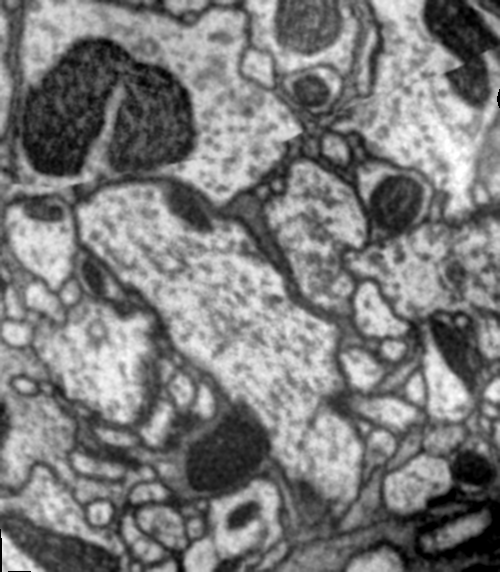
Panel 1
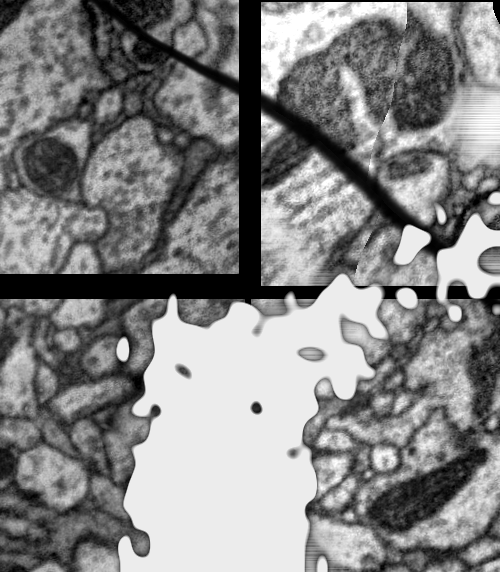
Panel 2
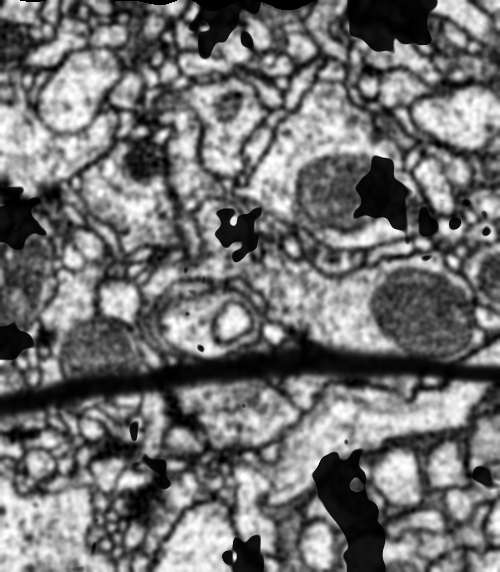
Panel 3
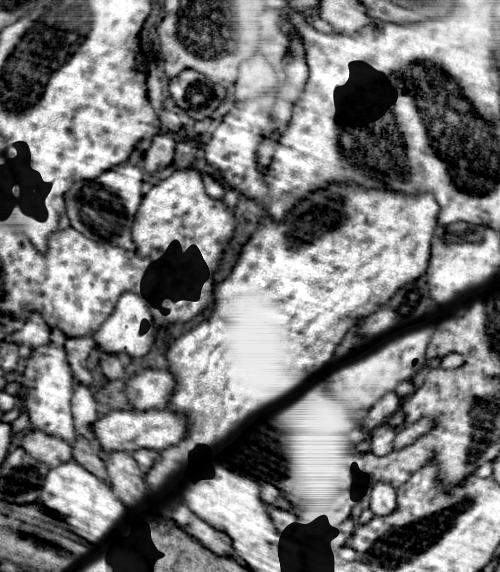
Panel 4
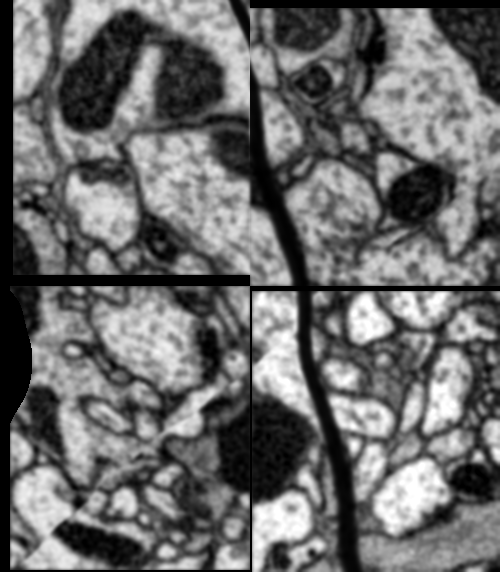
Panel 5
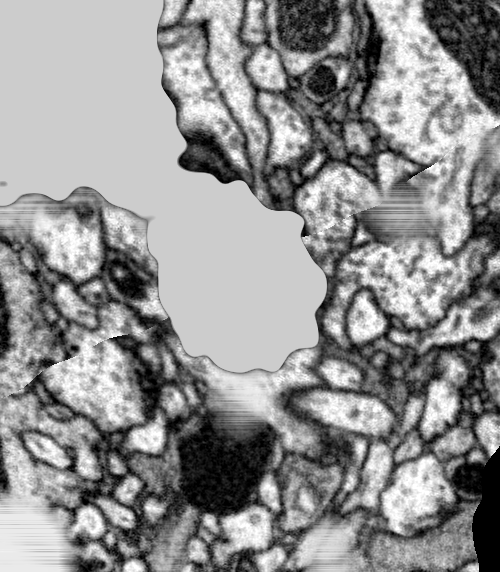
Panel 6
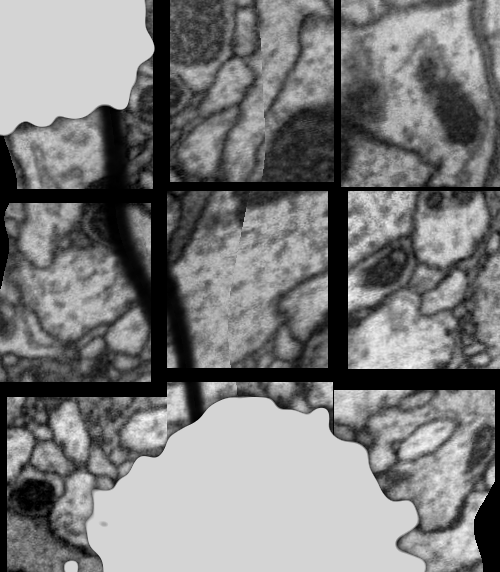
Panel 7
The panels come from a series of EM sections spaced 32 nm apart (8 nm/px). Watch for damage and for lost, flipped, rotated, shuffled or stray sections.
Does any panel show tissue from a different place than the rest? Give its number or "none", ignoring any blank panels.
3

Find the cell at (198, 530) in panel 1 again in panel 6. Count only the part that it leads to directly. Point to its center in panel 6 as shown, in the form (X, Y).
(196, 551)

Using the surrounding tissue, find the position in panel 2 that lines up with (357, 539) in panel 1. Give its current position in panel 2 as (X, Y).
(116, 524)

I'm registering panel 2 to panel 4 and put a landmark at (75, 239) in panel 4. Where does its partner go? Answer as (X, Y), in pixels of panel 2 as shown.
(27, 197)

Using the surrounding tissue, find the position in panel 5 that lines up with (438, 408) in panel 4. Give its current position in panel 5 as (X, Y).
(89, 396)

